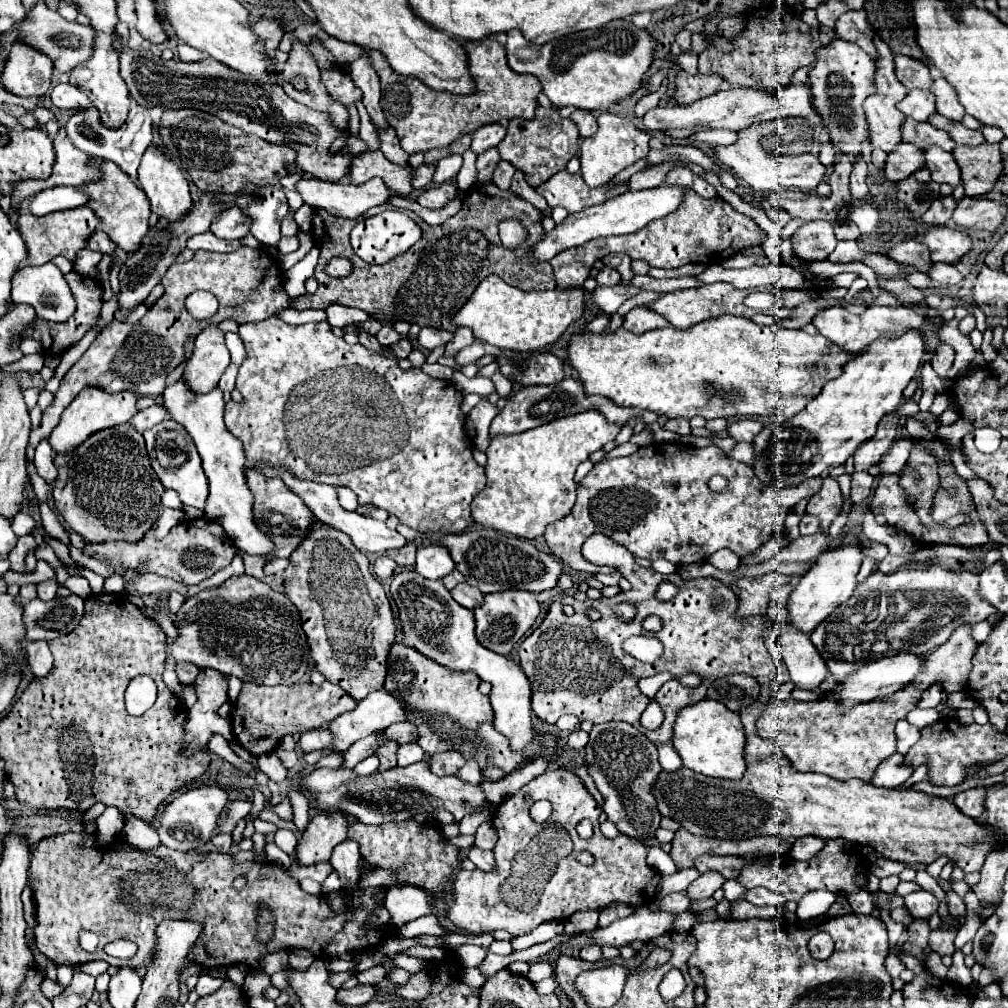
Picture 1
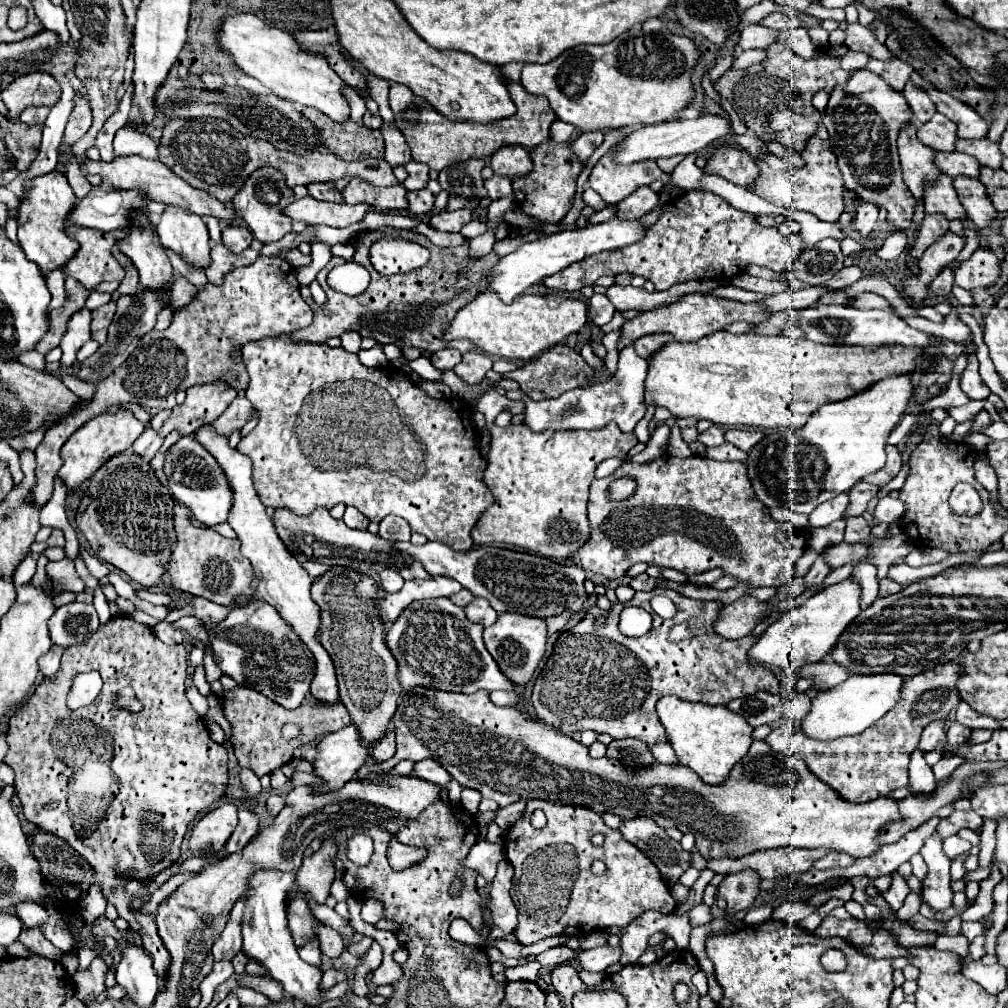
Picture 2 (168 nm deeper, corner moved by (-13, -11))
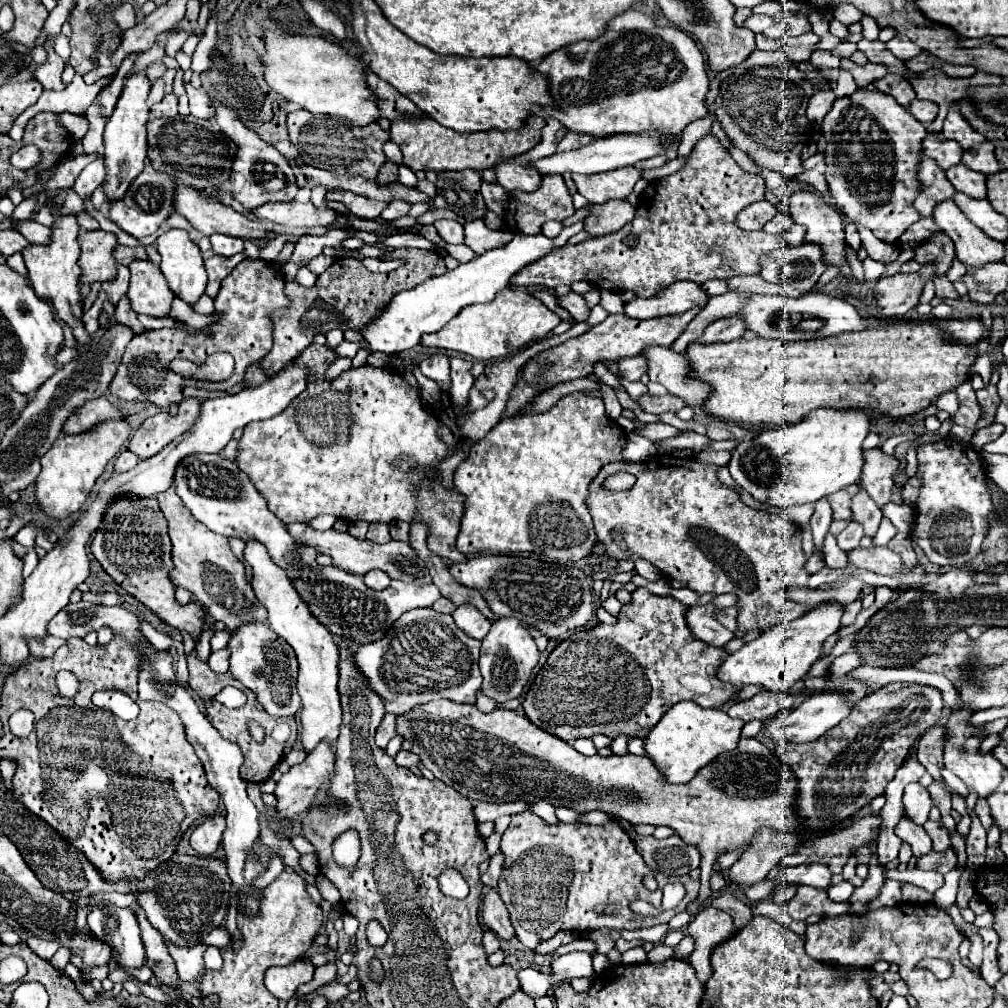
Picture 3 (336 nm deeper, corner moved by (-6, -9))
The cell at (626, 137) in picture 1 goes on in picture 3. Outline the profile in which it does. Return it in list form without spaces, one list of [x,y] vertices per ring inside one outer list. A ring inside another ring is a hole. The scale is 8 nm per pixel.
[[[635,166],[617,168],[601,174],[575,174],[573,182],[577,192],[591,204],[605,204],[609,200],[623,200],[633,192],[635,182],[641,178],[641,170]]]

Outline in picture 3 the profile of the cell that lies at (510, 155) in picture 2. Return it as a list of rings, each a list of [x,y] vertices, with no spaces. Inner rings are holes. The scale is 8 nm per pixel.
[[[505,160],[499,166],[495,166],[495,174],[497,182],[509,192],[513,190],[533,192],[541,186],[541,174],[537,170],[527,166],[517,166],[513,160]]]

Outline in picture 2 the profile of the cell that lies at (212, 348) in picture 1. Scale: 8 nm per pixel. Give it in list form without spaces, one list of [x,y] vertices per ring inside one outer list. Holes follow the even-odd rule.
[[[208,382],[188,388],[184,404],[172,408],[172,416],[164,422],[160,434],[168,436],[172,430],[180,430],[186,436],[196,432],[200,426],[214,422],[236,394],[236,388],[228,386],[228,382]]]

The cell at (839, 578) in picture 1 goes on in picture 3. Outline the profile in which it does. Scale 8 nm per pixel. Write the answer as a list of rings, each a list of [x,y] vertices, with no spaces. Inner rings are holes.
[[[823,602],[815,610],[807,612],[805,616],[789,622],[787,626],[775,626],[763,632],[753,642],[745,644],[741,650],[727,656],[727,660],[719,666],[717,676],[719,680],[741,686],[741,684],[755,684],[761,690],[789,694],[795,682],[803,680],[813,662],[819,658],[823,642],[839,630],[843,616],[843,608],[837,602]]]

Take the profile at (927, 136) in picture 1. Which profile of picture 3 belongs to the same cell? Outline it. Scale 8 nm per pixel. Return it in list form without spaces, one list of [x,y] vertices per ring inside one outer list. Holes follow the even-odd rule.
[[[957,164],[947,170],[947,178],[957,192],[963,192],[971,198],[987,198],[985,176],[981,176],[981,172],[973,172],[965,168],[965,164]]]

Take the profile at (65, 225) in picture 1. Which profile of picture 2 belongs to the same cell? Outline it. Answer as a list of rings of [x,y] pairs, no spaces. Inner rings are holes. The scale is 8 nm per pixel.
[[[68,224],[64,230],[72,240],[80,244],[78,252],[68,260],[68,266],[62,268],[66,276],[76,278],[88,290],[92,290],[104,280],[124,278],[122,266],[110,252],[116,244],[116,238],[124,238],[124,230],[112,230],[112,234],[108,234],[76,224]]]

